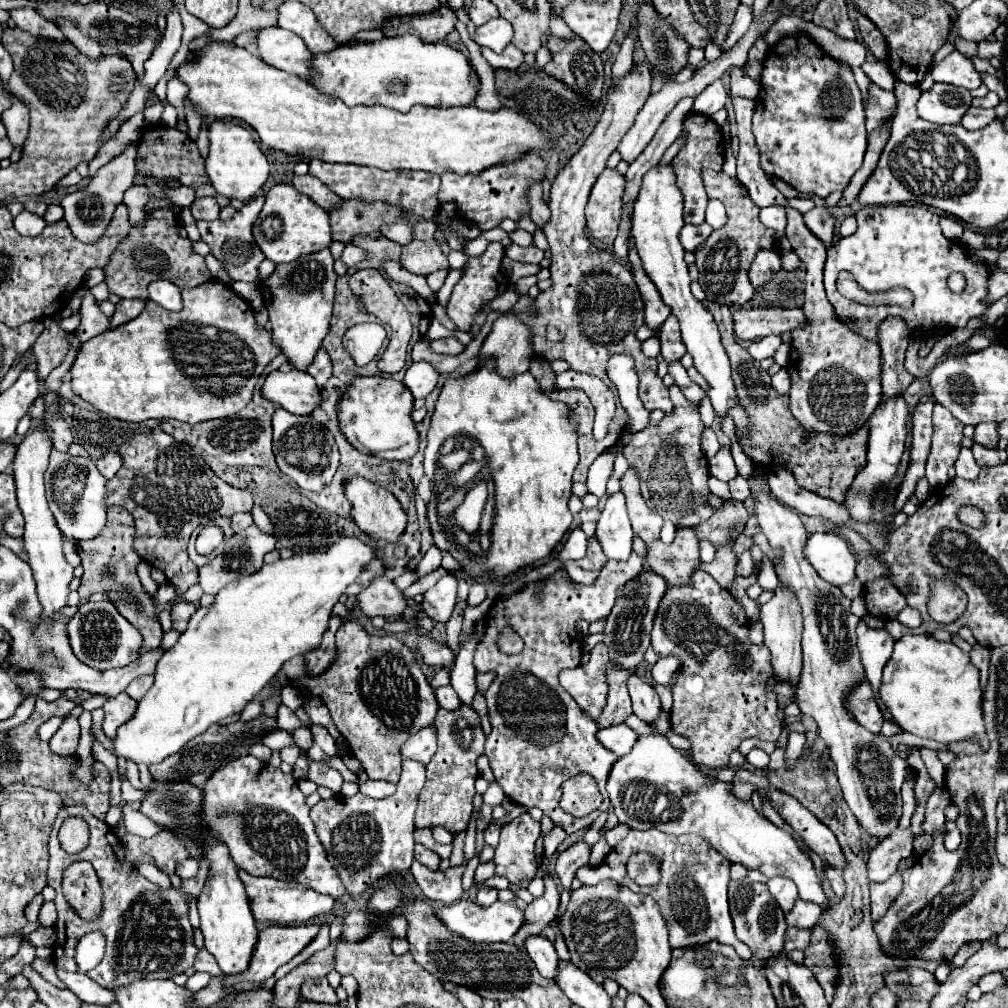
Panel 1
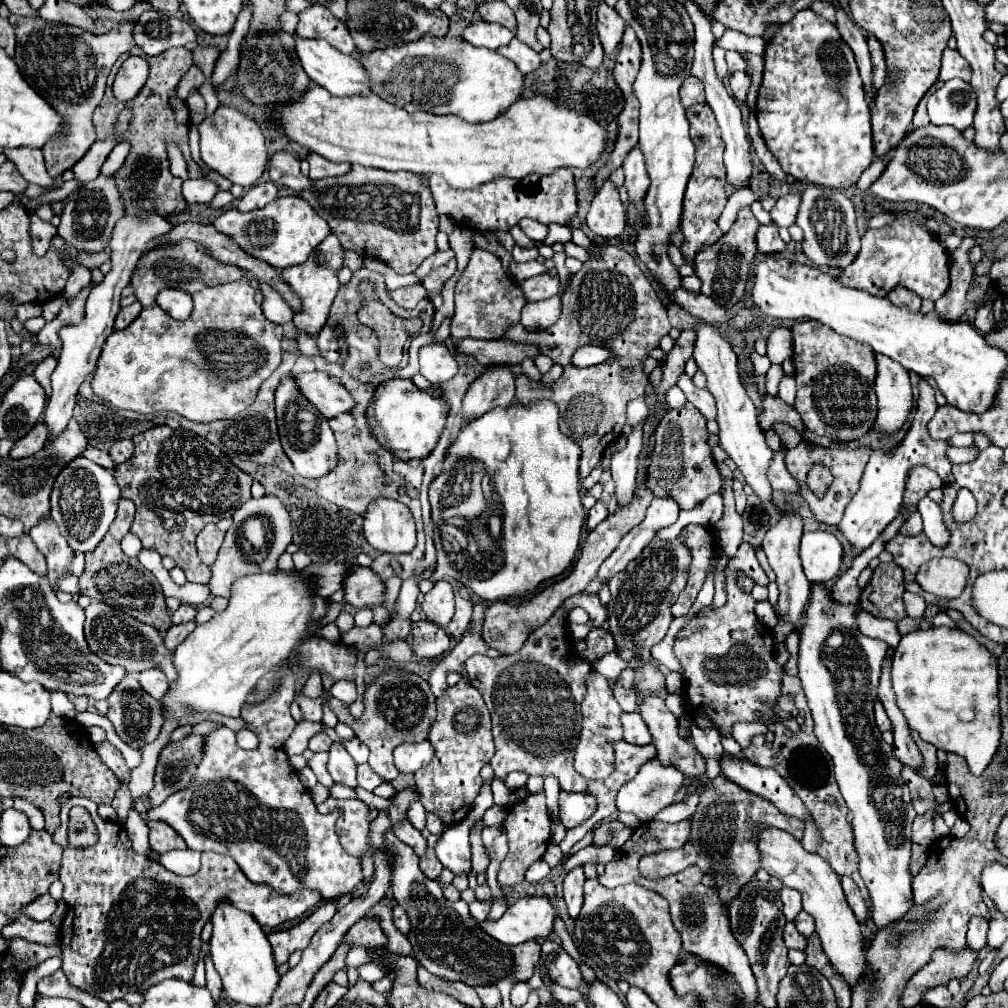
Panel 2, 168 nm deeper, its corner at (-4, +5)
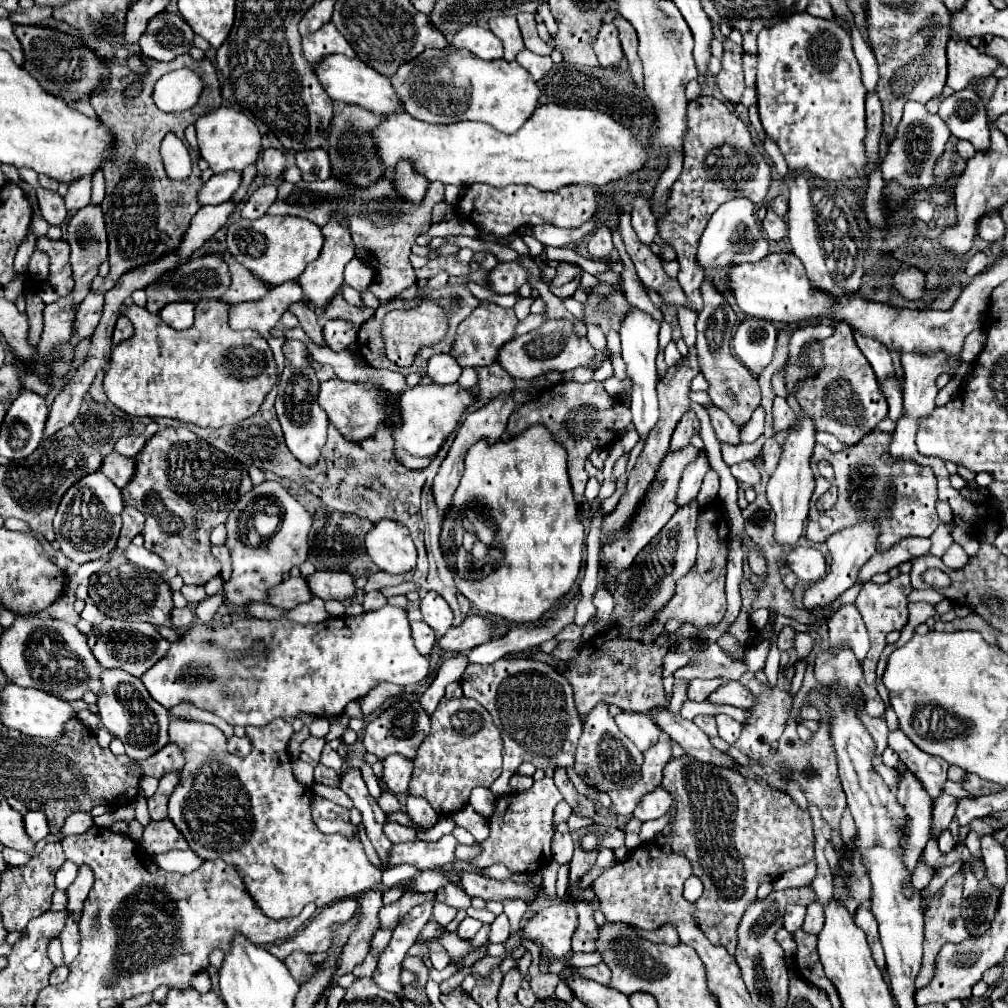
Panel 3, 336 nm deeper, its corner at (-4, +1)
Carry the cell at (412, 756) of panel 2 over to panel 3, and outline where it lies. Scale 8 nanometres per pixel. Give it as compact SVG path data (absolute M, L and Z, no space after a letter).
M399 755L385 757L381 785L393 795L407 793L407 785L411 781L411 767L413 767L413 763L405 757L399 757Z

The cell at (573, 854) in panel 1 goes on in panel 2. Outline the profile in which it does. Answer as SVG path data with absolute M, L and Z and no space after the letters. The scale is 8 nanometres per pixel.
M583 865L573 867L565 879L563 879L563 893L565 893L565 903L569 909L569 915L575 919L575 915L579 915L581 905L583 905L583 883L585 883L585 875L583 875Z

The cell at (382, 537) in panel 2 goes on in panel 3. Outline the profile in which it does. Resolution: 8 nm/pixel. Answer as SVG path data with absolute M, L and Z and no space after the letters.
M383 519L365 537L365 547L371 561L385 573L409 573L415 569L417 551L407 527Z

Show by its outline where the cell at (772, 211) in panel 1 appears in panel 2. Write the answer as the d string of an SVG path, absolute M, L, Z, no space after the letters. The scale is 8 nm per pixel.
M787 193L787 195L779 197L777 203L775 203L775 207L771 209L771 219L777 225L781 225L781 227L793 225L795 219L797 219L799 203L801 203L801 195L799 193Z

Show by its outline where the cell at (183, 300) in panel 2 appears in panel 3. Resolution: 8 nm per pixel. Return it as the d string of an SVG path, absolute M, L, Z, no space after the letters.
M169 303L167 307L163 307L163 311L159 315L169 327L181 331L181 329L189 329L193 325L193 313L195 313L193 303Z

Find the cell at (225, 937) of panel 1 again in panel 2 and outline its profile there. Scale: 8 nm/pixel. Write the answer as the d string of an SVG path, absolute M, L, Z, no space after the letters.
M221 899L217 903L211 923L213 923L213 935L209 941L209 949L213 965L221 975L225 995L233 1001L247 1005L267 1003L267 999L271 999L271 993L279 983L279 973L271 955L271 945L261 925L255 919L251 919L247 911L233 907L233 903L229 903L227 899Z

